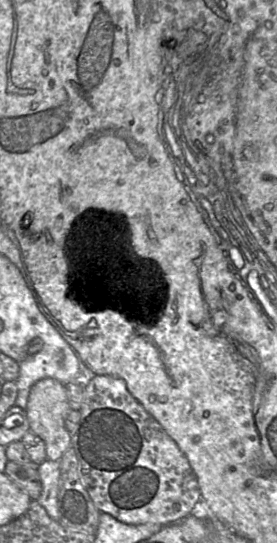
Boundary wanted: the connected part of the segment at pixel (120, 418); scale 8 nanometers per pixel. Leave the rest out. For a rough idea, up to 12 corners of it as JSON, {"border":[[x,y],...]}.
{"border":[[124,380],[84,387],[71,439],[101,513],[162,527],[195,472]]}

